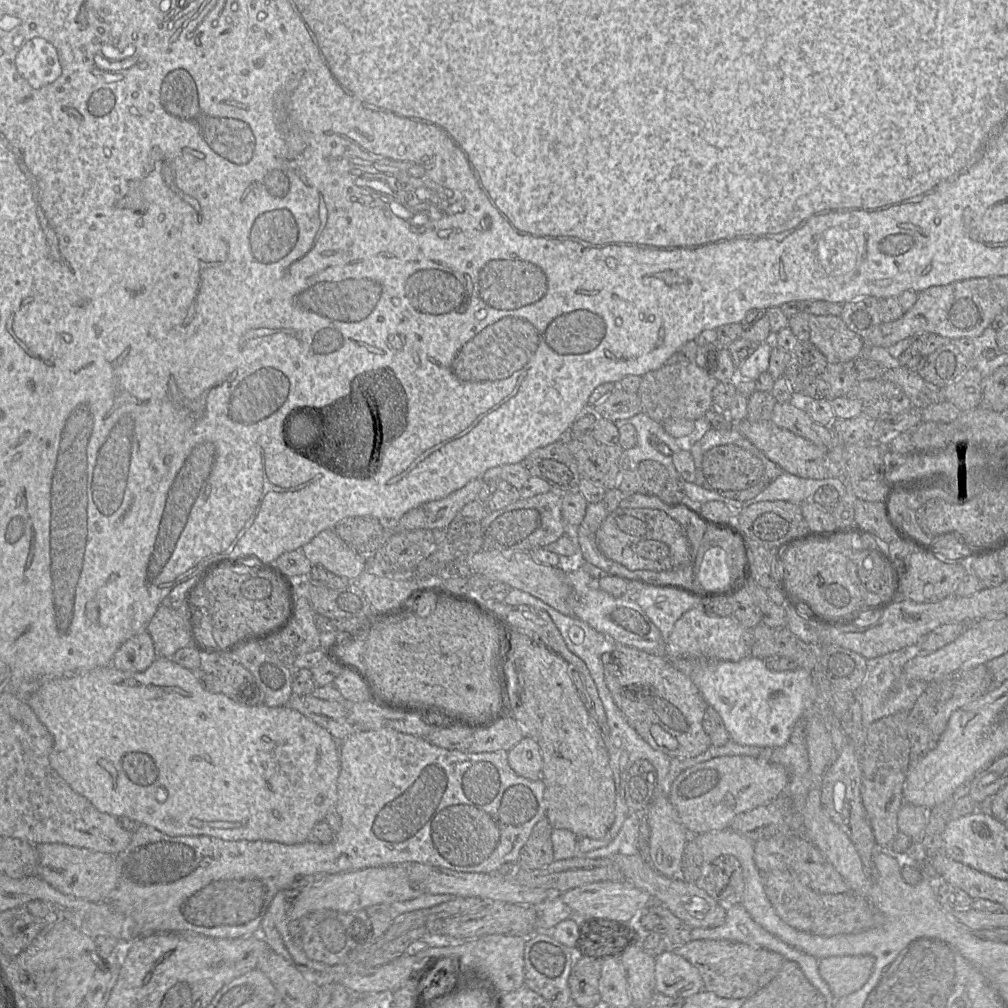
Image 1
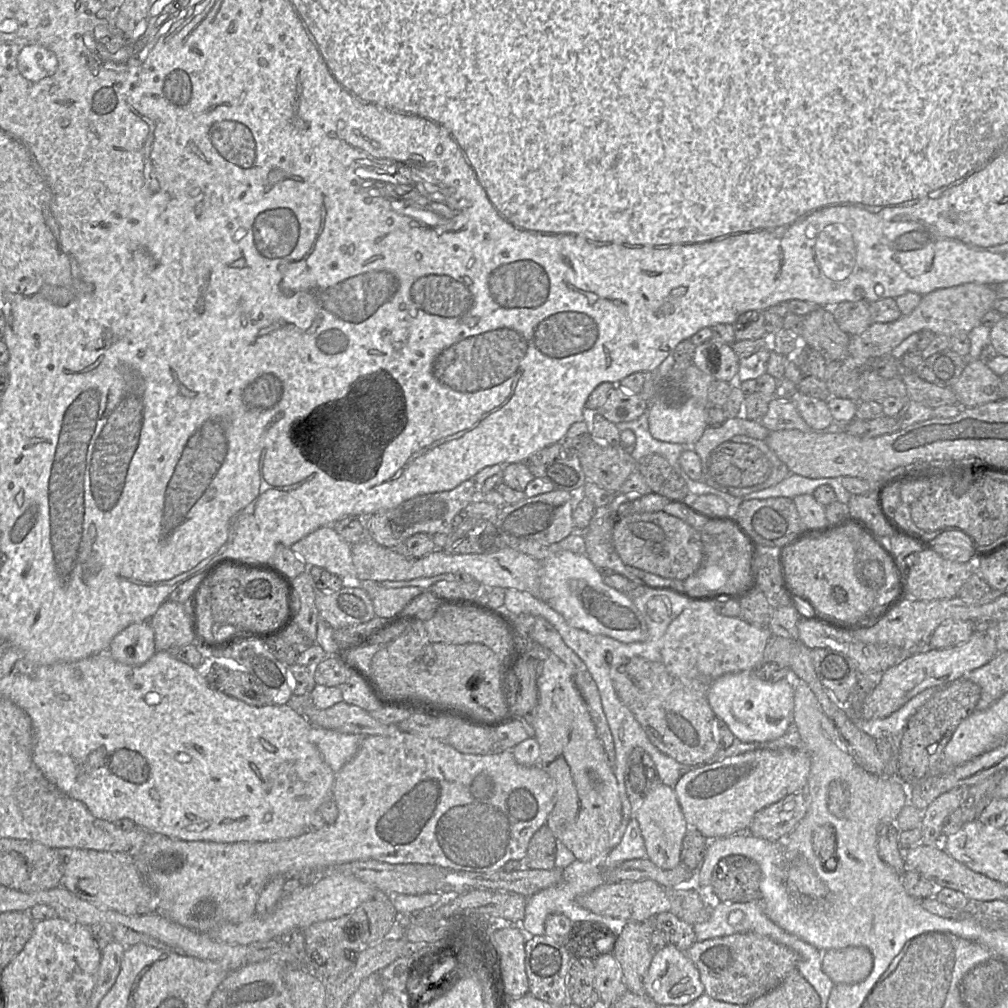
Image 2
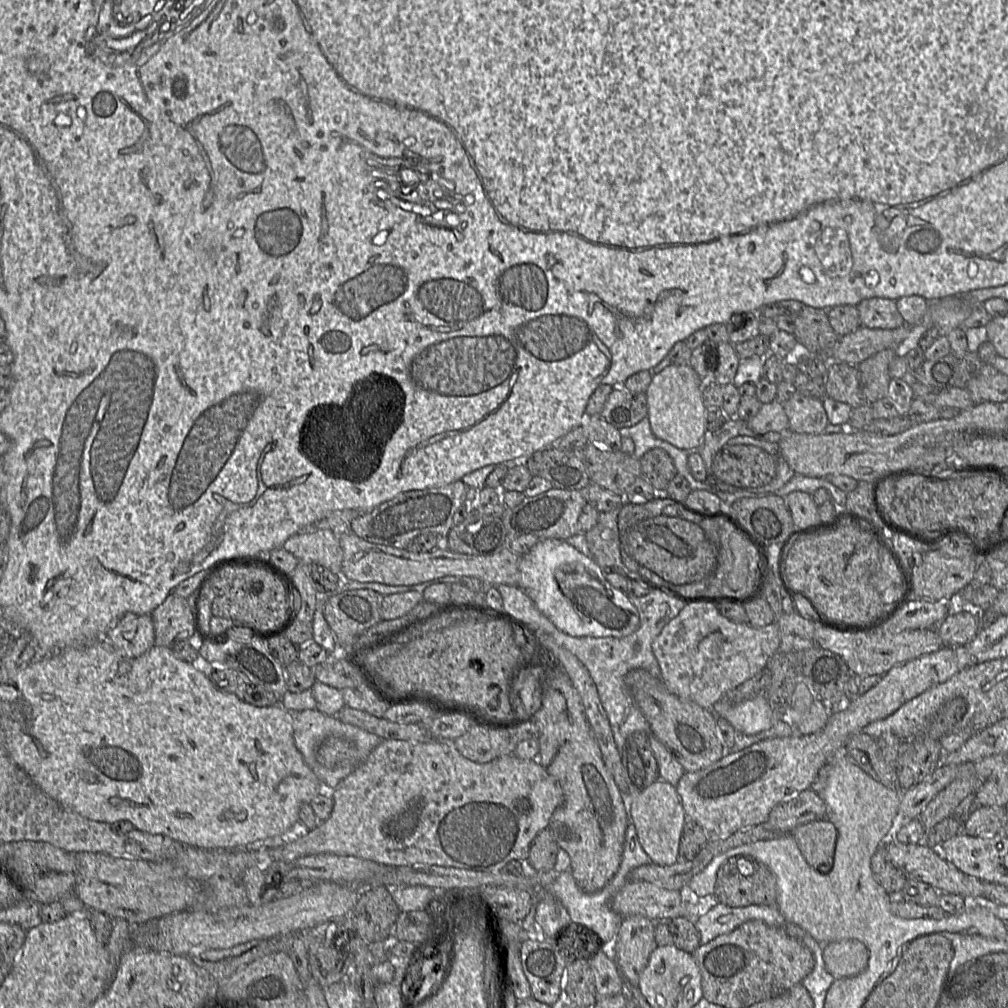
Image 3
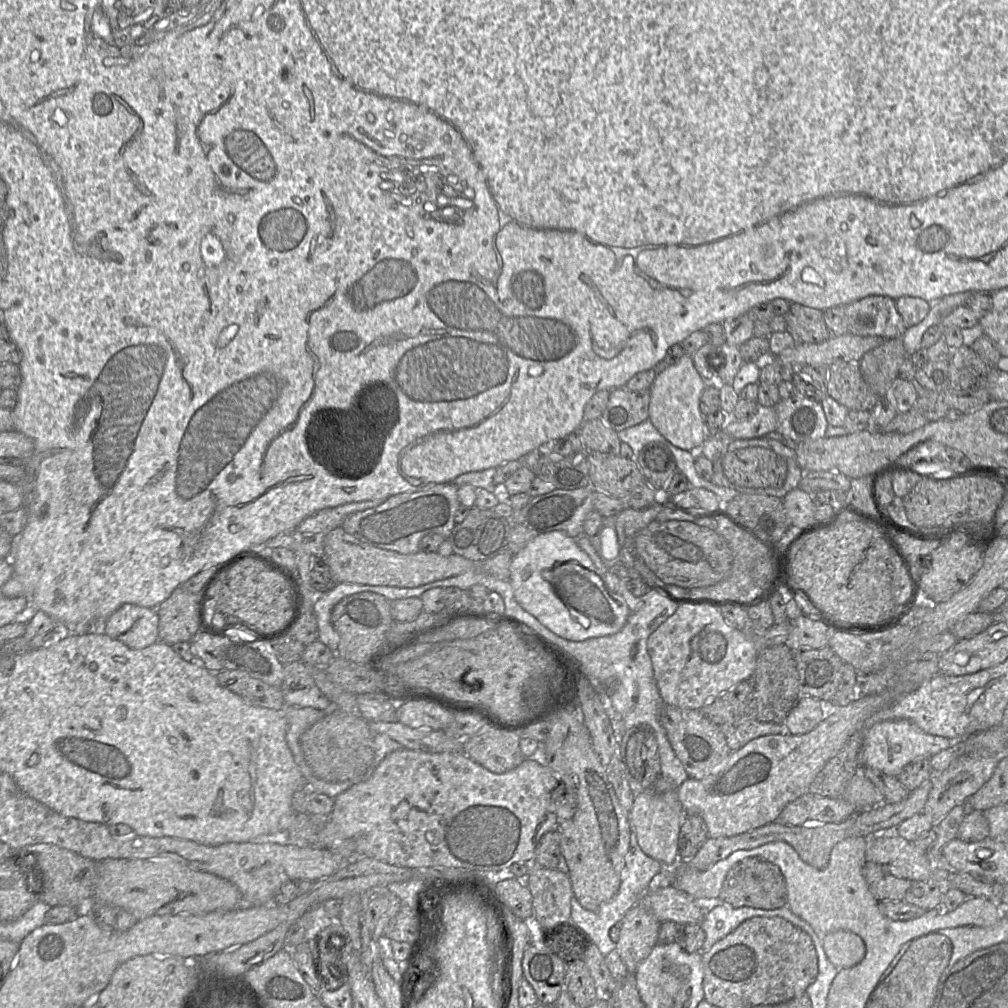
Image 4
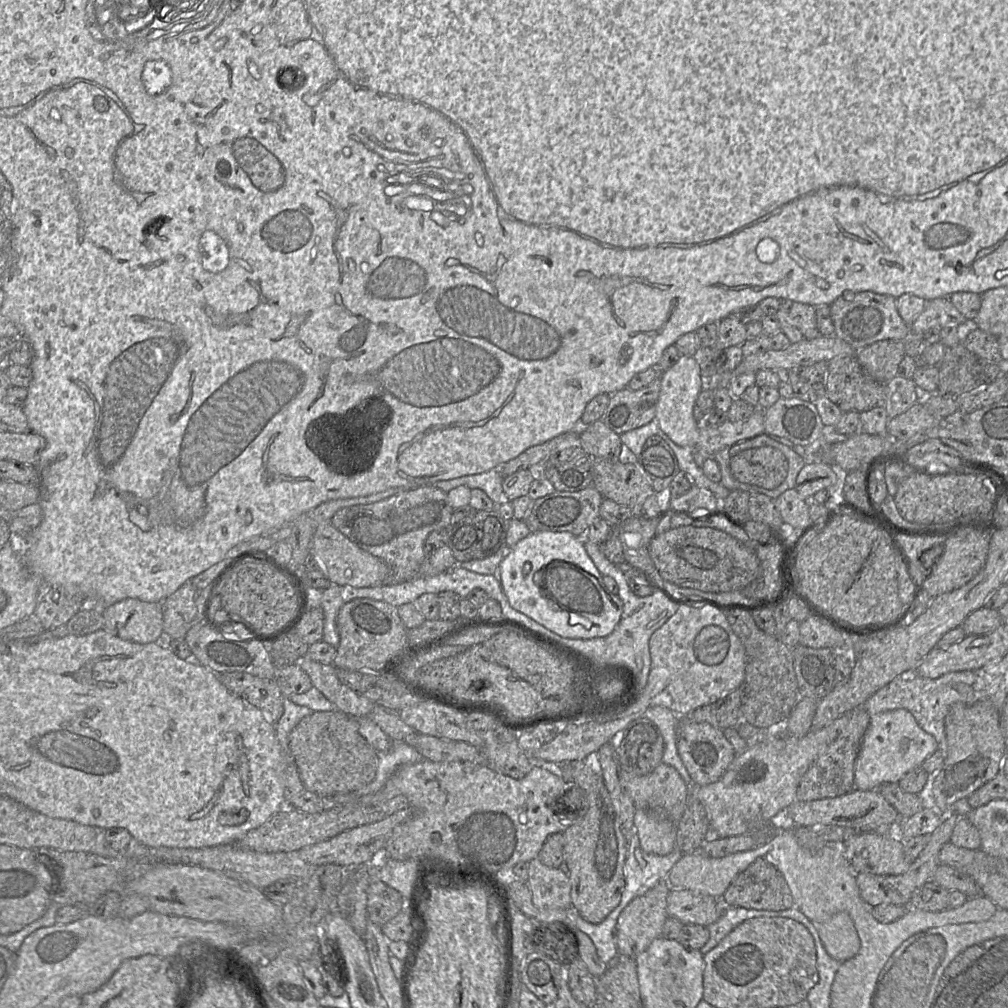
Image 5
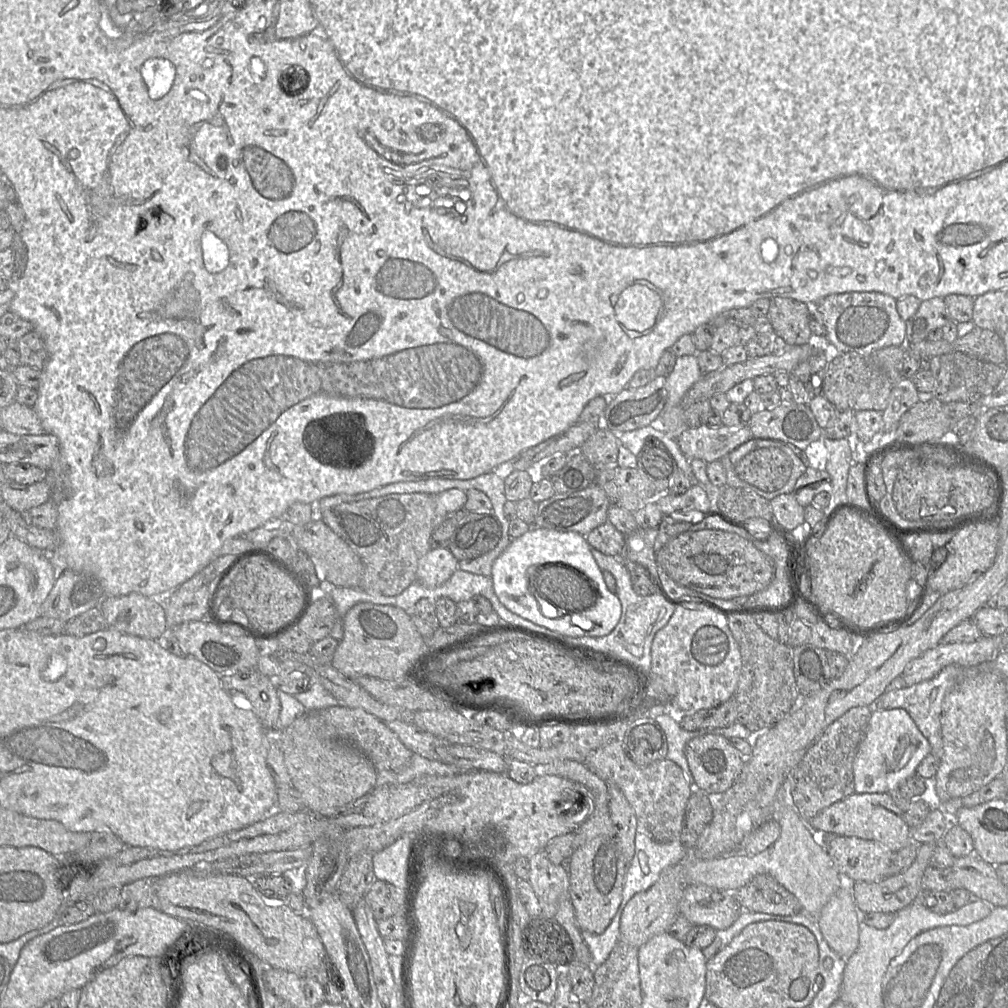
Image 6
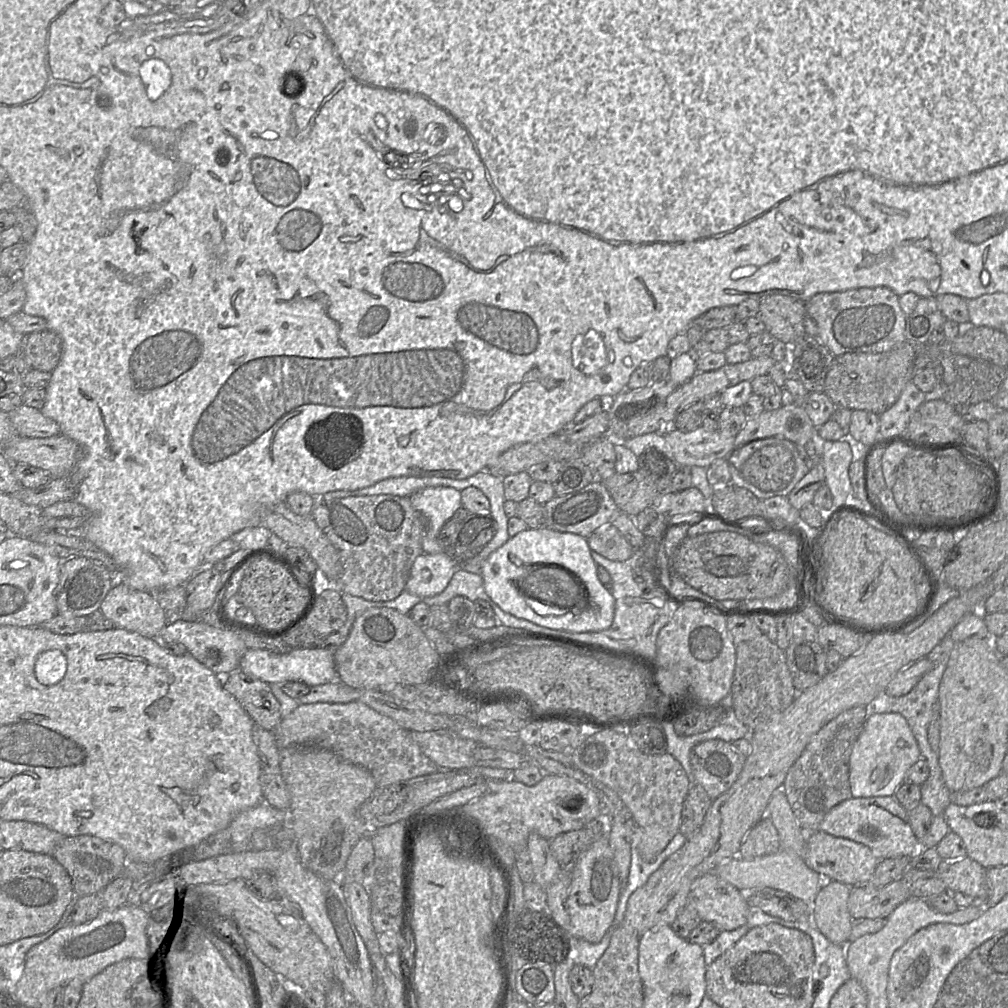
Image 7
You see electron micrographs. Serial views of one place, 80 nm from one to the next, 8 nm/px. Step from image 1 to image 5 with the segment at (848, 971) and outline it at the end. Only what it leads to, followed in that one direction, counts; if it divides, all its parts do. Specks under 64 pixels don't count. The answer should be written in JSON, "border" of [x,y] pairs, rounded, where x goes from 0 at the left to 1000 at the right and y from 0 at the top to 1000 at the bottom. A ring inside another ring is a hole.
{"border":[[[831,905],[810,918],[818,942],[826,951],[835,955],[853,943],[851,924],[841,906]]]}

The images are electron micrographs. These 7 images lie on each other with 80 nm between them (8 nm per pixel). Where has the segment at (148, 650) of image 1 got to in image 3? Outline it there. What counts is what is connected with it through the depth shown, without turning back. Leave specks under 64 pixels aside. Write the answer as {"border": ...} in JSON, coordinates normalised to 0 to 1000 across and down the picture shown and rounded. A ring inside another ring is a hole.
{"border":[[[125,608],[107,626],[105,636],[126,652],[134,653],[142,650],[154,641],[151,610]]]}

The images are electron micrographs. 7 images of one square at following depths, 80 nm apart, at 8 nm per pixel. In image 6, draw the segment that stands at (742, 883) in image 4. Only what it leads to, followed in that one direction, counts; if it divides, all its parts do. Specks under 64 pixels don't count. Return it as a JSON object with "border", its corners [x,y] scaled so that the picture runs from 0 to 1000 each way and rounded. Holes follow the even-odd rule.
{"border":[[[761,866],[750,868],[726,886],[737,903],[778,909],[797,905],[791,890]]]}

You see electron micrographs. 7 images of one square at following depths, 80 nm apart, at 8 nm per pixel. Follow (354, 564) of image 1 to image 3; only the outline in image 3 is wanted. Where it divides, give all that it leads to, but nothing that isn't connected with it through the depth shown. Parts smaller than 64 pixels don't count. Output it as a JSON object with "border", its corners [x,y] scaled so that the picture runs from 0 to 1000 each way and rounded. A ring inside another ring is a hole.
{"border":[[[308,524],[287,533],[280,544],[305,560],[319,561],[337,568],[340,556],[335,530],[323,524]]]}

